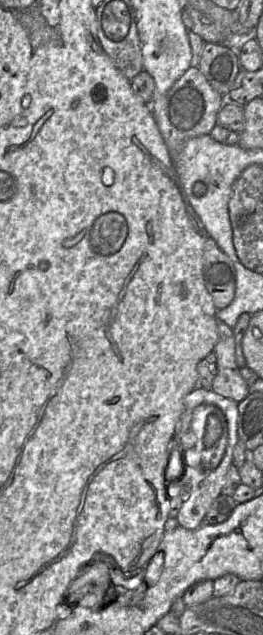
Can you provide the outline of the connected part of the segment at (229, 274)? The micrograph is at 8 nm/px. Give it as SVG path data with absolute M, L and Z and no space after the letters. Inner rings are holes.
M207 237L204 245L203 276L215 308L229 306L235 297L236 271L233 262L211 237Z

